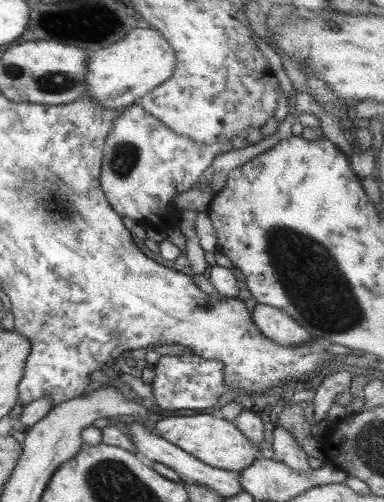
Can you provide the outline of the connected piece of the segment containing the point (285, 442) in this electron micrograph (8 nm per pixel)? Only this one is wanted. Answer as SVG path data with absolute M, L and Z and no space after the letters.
M280 425L274 426L272 437L273 456L271 458L274 461L280 461L290 469L300 473L311 470L310 466L308 466L308 460L306 460L307 455L290 432L287 432Z

